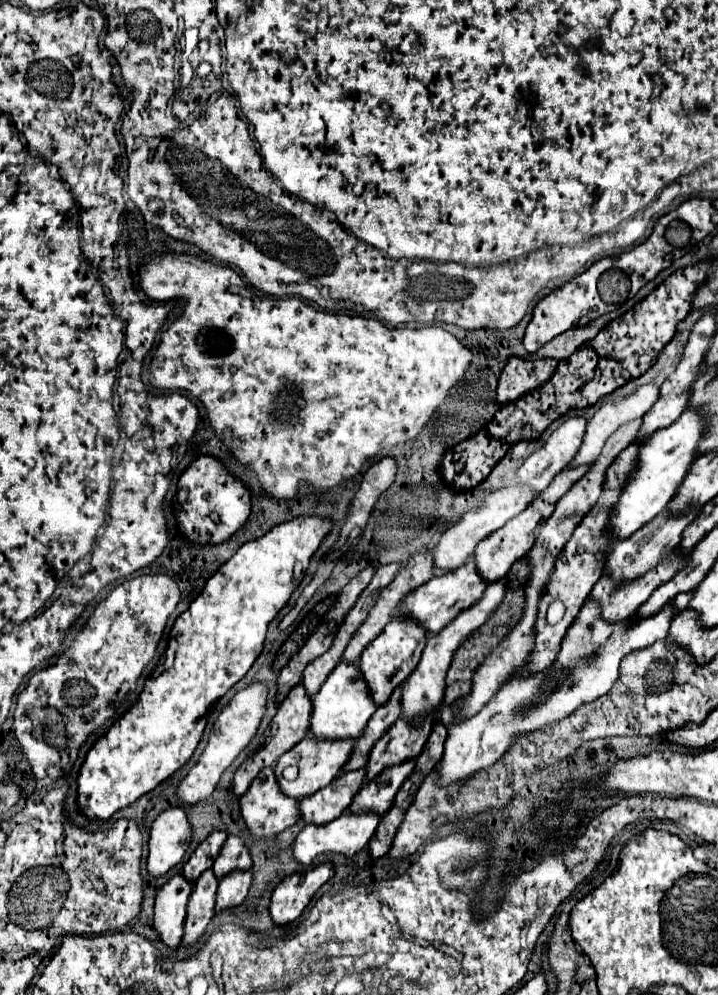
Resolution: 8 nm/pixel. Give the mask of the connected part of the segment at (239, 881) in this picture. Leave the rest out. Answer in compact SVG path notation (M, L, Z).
M242 871L242 873L232 873L226 875L220 883L218 883L218 891L216 891L216 913L236 907L238 903L244 901L248 887L252 881L252 873L250 871Z

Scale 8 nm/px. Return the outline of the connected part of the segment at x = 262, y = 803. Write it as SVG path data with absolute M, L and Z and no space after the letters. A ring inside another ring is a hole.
M272 767L260 771L238 801L246 827L254 837L272 837L296 823L298 801L280 793Z

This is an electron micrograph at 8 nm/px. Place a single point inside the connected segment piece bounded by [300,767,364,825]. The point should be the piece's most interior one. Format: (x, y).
(324, 805)

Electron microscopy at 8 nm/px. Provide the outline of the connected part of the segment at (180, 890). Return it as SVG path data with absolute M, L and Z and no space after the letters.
M174 875L156 893L154 931L158 933L160 941L170 949L180 947L180 939L184 933L186 903L190 893L192 893L192 885L182 875Z

